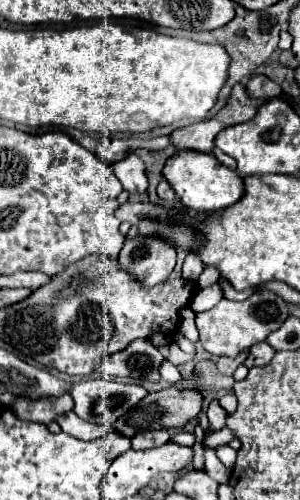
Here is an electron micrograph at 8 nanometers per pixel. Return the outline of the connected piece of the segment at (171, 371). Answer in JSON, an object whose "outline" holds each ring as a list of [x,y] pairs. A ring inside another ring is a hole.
{"outline":[[[164,360],[160,366],[160,375],[165,380],[180,380],[181,374],[178,369],[168,360]]]}

